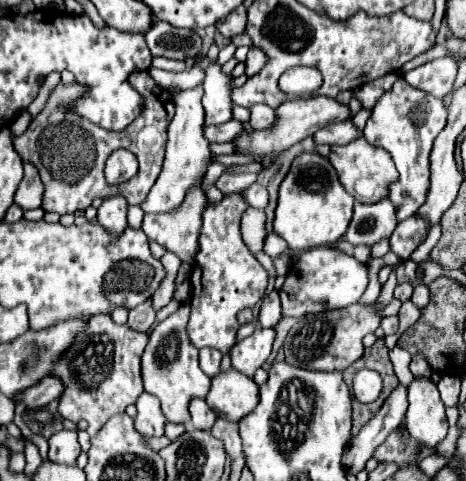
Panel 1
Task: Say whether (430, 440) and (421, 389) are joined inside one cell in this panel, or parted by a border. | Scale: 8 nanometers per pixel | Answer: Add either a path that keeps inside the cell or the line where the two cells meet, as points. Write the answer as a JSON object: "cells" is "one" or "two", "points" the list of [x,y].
{"cells":"one","points":[[423,415]]}

